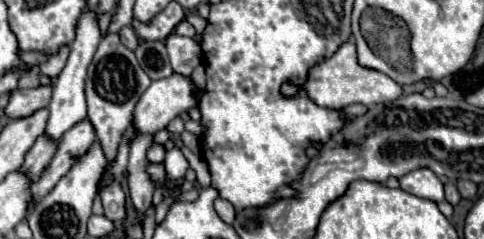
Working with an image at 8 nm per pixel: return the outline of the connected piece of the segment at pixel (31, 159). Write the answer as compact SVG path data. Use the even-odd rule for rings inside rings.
M40 134L40 138L34 142L32 150L26 154L26 160L20 170L32 178L38 176L50 164L52 156L56 154L56 144L58 142L48 142L48 138L44 138L44 134Z

